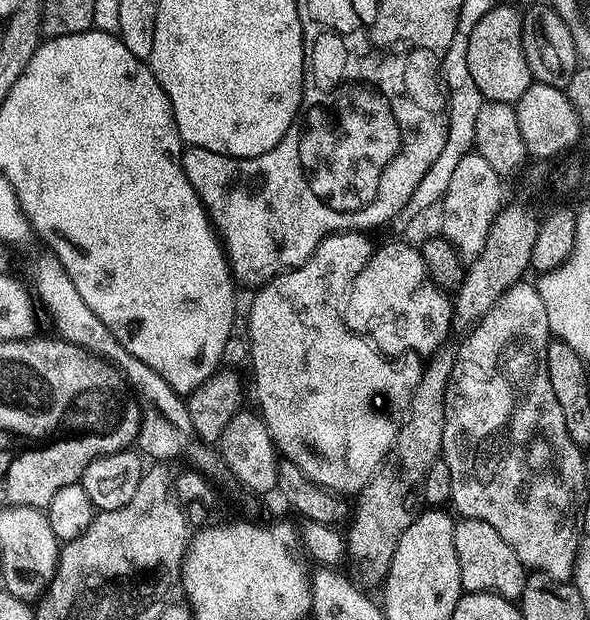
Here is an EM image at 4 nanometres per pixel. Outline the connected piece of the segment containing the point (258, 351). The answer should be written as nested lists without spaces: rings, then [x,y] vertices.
[[[359,230],[336,232],[333,236],[326,236],[304,264],[291,268],[288,272],[283,272],[279,276],[274,276],[268,284],[262,285],[256,291],[251,320],[247,326],[248,333],[251,335],[249,365],[251,364],[251,372],[255,375],[255,396],[259,399],[257,408],[262,415],[263,421],[267,424],[267,429],[273,438],[278,455],[282,459],[301,466],[304,474],[315,484],[320,484],[321,487],[340,494],[348,494],[347,492],[358,494],[371,481],[373,474],[387,459],[389,450],[399,433],[400,421],[407,415],[407,407],[411,401],[413,387],[412,381],[410,379],[407,381],[406,374],[395,365],[398,363],[392,362],[388,357],[384,356],[371,343],[370,339],[351,331],[343,318],[347,291],[350,290],[351,283],[357,278],[357,274],[361,274],[361,270],[369,262],[373,251],[373,243],[371,244],[371,240],[367,236],[370,235]]]

